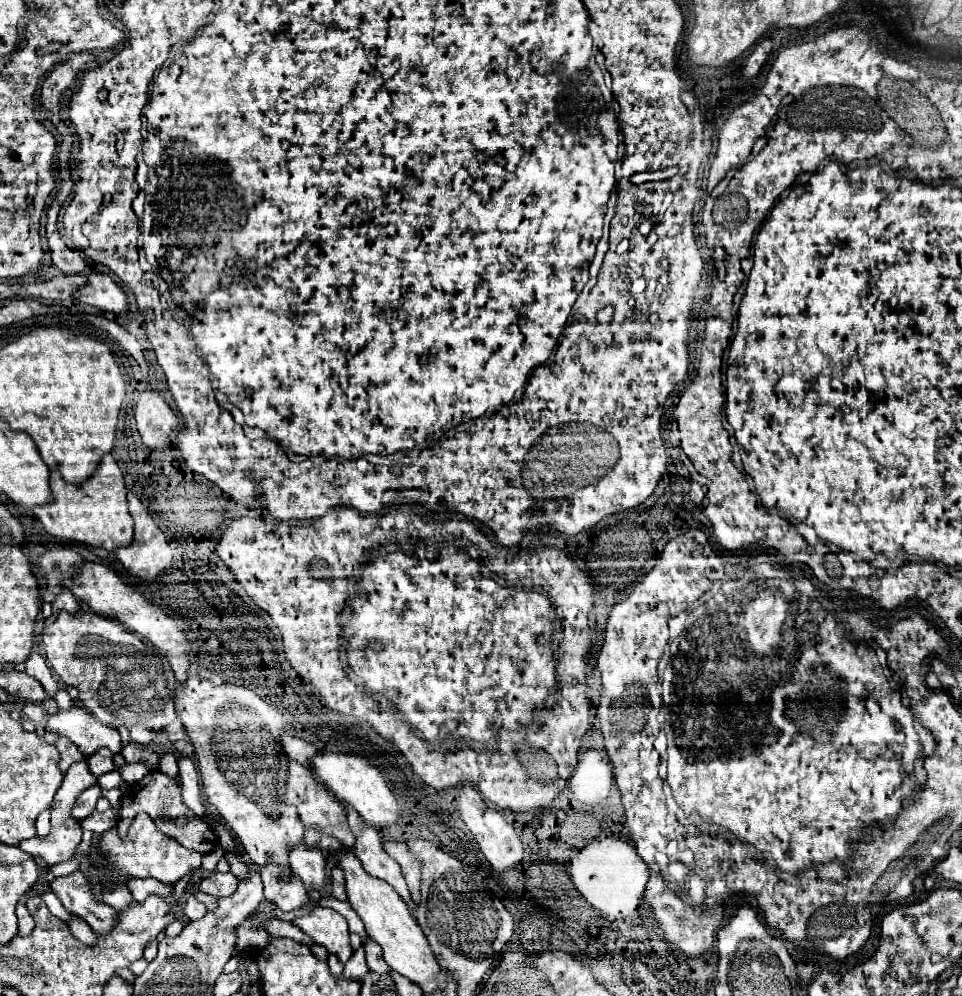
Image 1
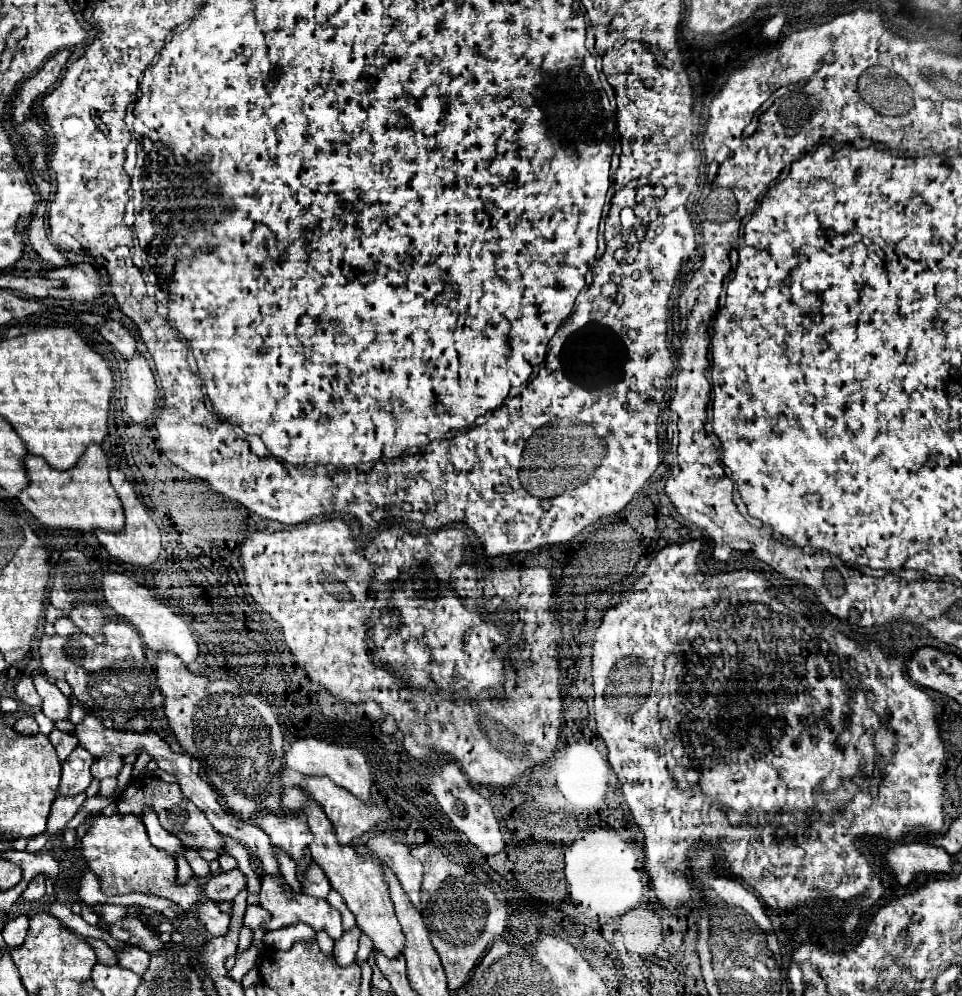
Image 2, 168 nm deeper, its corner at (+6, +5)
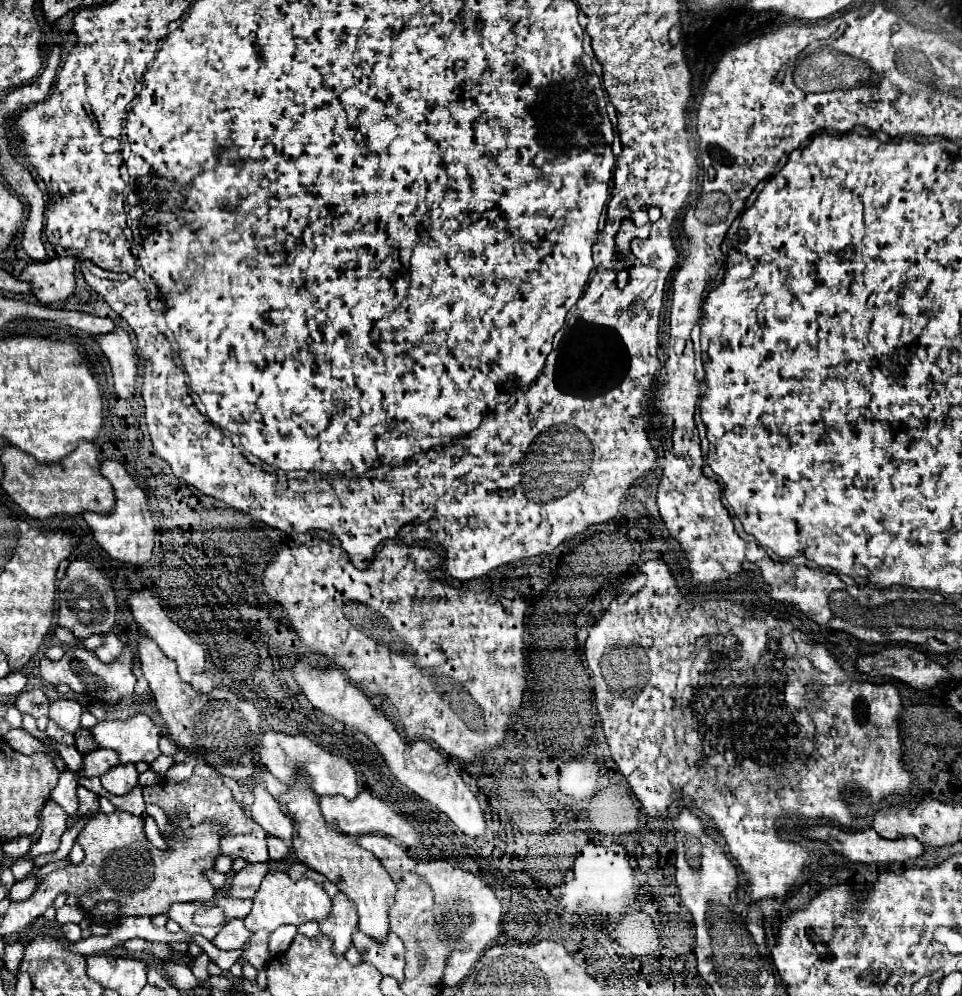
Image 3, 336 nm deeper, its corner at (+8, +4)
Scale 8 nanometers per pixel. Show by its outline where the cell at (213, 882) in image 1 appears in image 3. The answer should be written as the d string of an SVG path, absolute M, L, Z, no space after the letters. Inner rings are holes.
M247 863L239 873L235 873L235 877L231 879L231 885L227 889L227 895L231 897L239 897L239 899L251 899L263 877L267 875L269 871L269 863Z

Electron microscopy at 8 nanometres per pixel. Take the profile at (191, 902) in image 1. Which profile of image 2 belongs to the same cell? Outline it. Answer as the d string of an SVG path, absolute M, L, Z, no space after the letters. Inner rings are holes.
M207 900L203 904L199 904L199 912L197 912L197 920L207 928L207 932L211 936L225 936L229 932L229 914L223 914L215 902Z

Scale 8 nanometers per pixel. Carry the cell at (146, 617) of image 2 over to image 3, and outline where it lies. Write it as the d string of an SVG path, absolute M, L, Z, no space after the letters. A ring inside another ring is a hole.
M147 589L131 591L129 597L127 597L127 605L129 605L137 625L147 633L147 637L151 637L161 647L161 651L179 665L179 675L183 677L183 681L191 681L193 671L203 671L203 667L205 667L205 651L203 651L203 647L197 645L177 623L173 623L167 617L161 603Z

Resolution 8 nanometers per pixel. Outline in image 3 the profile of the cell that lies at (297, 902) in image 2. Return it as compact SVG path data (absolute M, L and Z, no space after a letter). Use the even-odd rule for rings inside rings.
M273 871L267 873L259 891L253 897L253 909L251 913L245 917L245 927L249 931L257 931L257 929L265 929L265 931L275 931L281 925L303 925L307 921L325 921L325 917L329 917L329 909L331 909L331 899L327 897L327 893L323 891L321 885L309 881L309 879L299 879L293 881L287 873L281 871Z

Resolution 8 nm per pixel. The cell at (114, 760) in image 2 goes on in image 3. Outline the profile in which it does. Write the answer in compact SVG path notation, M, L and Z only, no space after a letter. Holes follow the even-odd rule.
M127 763L127 765L115 765L113 769L109 769L109 773L101 775L101 783L109 793L125 795L137 785L137 777L139 773L135 765Z

